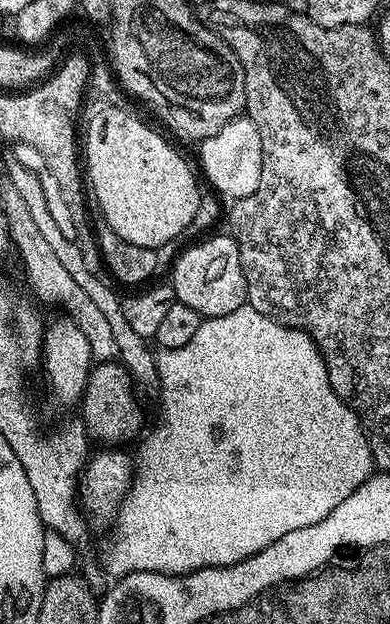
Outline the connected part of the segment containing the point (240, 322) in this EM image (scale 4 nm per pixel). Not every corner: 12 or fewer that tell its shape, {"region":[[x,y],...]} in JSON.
{"region":[[311,335],[160,349],[104,565],[233,565],[374,472]]}

